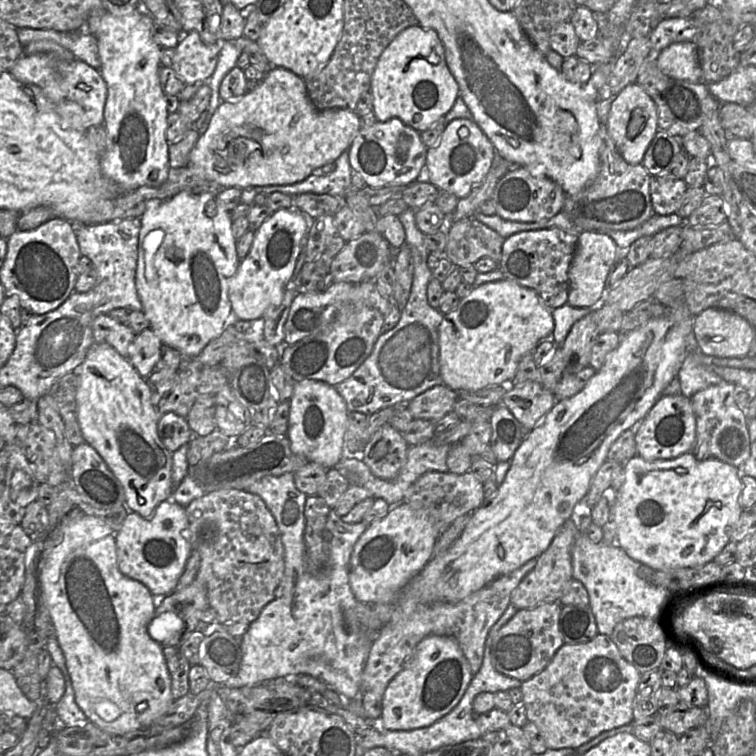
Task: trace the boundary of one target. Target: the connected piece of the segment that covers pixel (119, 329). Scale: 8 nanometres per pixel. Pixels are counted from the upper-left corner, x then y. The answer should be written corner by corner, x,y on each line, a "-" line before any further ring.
101,314
94,319
92,330
95,343
107,343
122,357
129,357
129,346
136,336
129,326

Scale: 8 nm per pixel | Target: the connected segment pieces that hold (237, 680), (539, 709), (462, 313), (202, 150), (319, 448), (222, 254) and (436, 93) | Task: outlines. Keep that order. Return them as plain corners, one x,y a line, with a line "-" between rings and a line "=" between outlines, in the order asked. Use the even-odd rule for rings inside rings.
294,473
263,477
245,491
258,495
275,518
284,545
284,574
275,591
274,599
263,608
259,617
250,623
248,631
241,638
242,660
238,674
216,685
232,689
253,686
279,677
307,674
322,680
347,698
361,698
361,675
379,631
368,629
356,616
357,600
351,589
349,572
354,545
366,531
369,523
364,520
359,523
345,523
336,511
331,510
324,531
324,539
329,542
329,573
326,576
314,576
306,565
304,543
306,526
304,509
308,496
297,489
=
598,633
585,643
564,643
544,670
522,682
527,719
538,727
547,749
577,750
601,733
633,722
633,701
640,677
641,673
622,657
610,636
=
507,278
475,287
460,299
454,310
444,315
438,329
439,366
443,385
454,391
477,391
503,382
510,383
520,360
526,355
532,355
542,340
551,339
553,330
552,310
543,304
534,290
=
273,67
254,91
236,100
222,101
185,167
203,171
207,180
222,187
294,184
348,151
360,130
359,117
354,110
318,110
308,97
302,77
288,69
=
303,380
295,383
289,400
289,427
286,436
293,453
328,469
343,459
344,436
348,427
348,409
335,386
324,381
=
181,192
170,199
154,199
148,202
140,218
142,226
135,277
138,296
150,329
162,344
178,350
184,359
195,359
211,340
221,335
226,326
238,321
231,310
228,287
238,271
240,260
232,232
231,212
225,209
216,195
=
419,24
399,32
383,50
371,76
369,91
378,121
396,117
420,133
441,120
459,96
458,83
446,64
442,41
434,29
-
416,113
421,115
420,121
414,121

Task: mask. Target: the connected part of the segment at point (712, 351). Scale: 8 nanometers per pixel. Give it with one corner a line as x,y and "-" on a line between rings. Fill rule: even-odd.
708,308
694,318
700,352
718,358
742,358
753,353
755,332
744,318
721,308

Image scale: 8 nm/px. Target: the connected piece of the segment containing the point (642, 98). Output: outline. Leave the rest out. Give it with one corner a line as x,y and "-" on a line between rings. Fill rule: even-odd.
637,83
625,86
613,100
607,120
607,131
624,160
641,164
645,152
659,130
657,107
652,98

